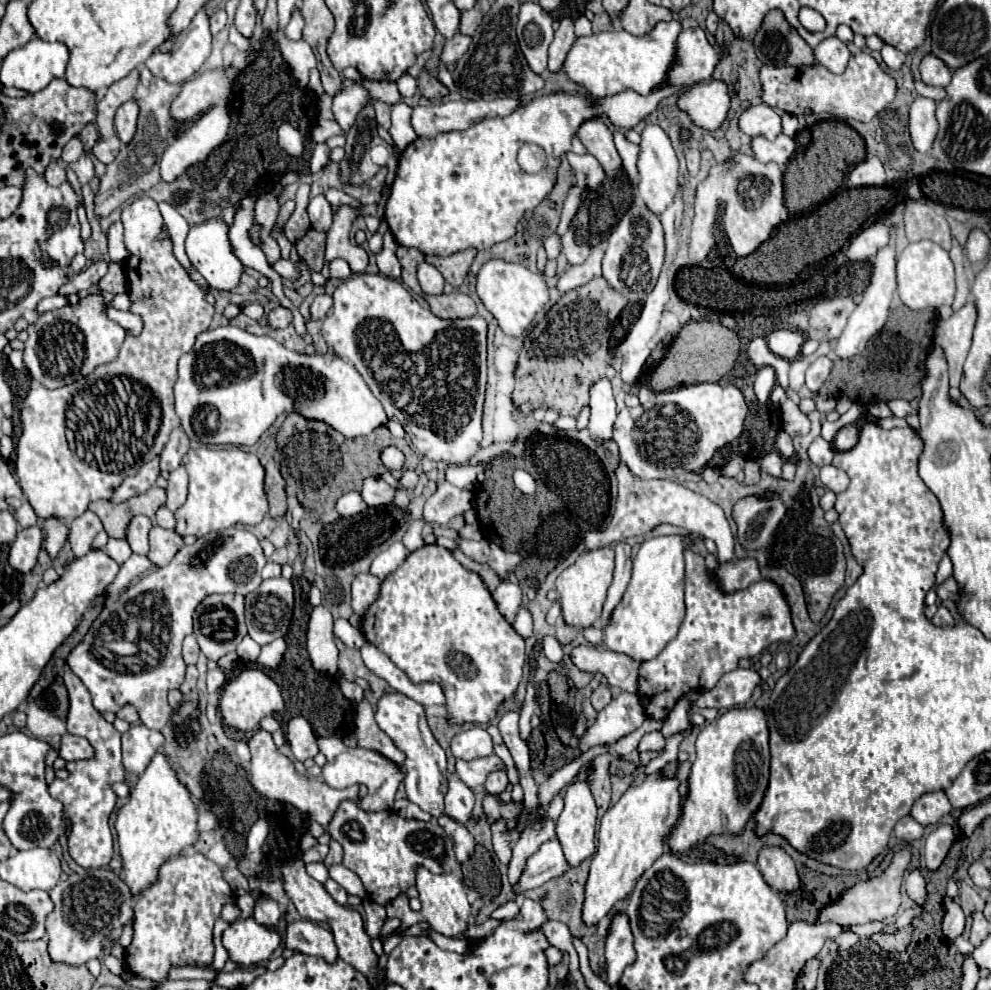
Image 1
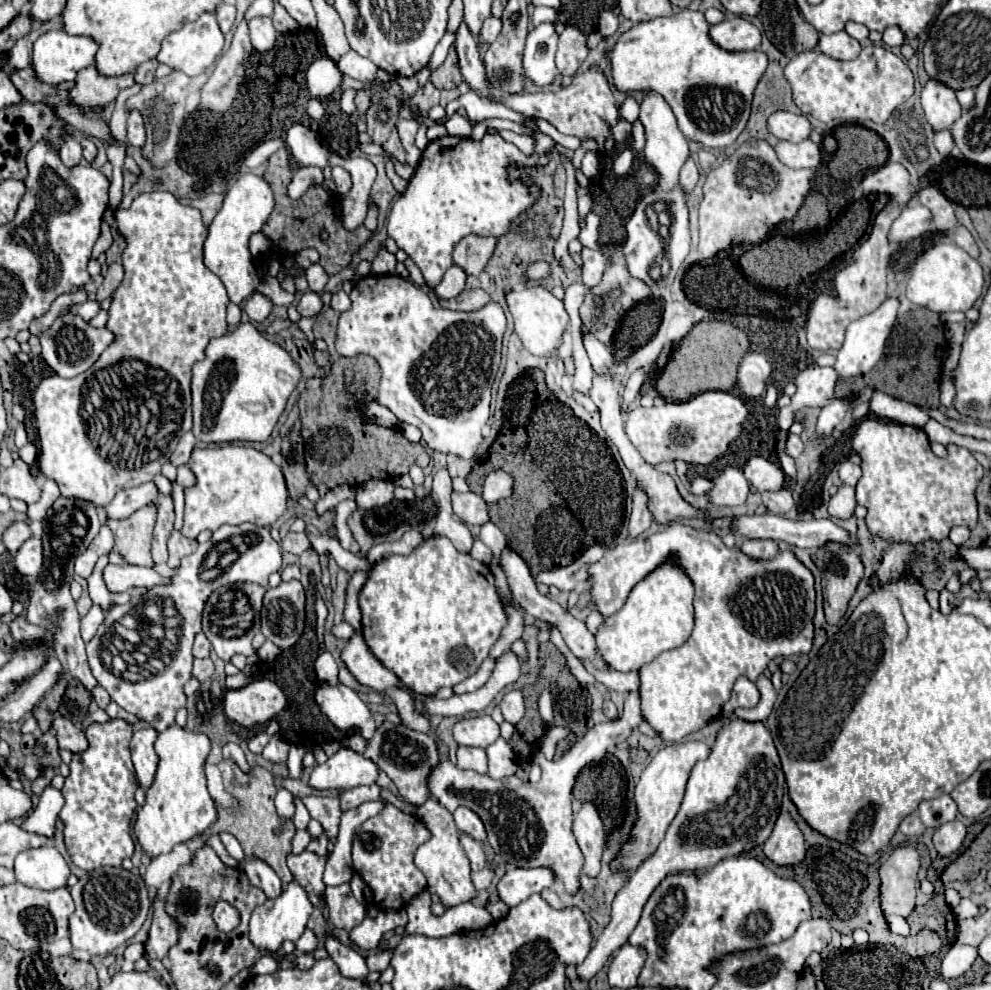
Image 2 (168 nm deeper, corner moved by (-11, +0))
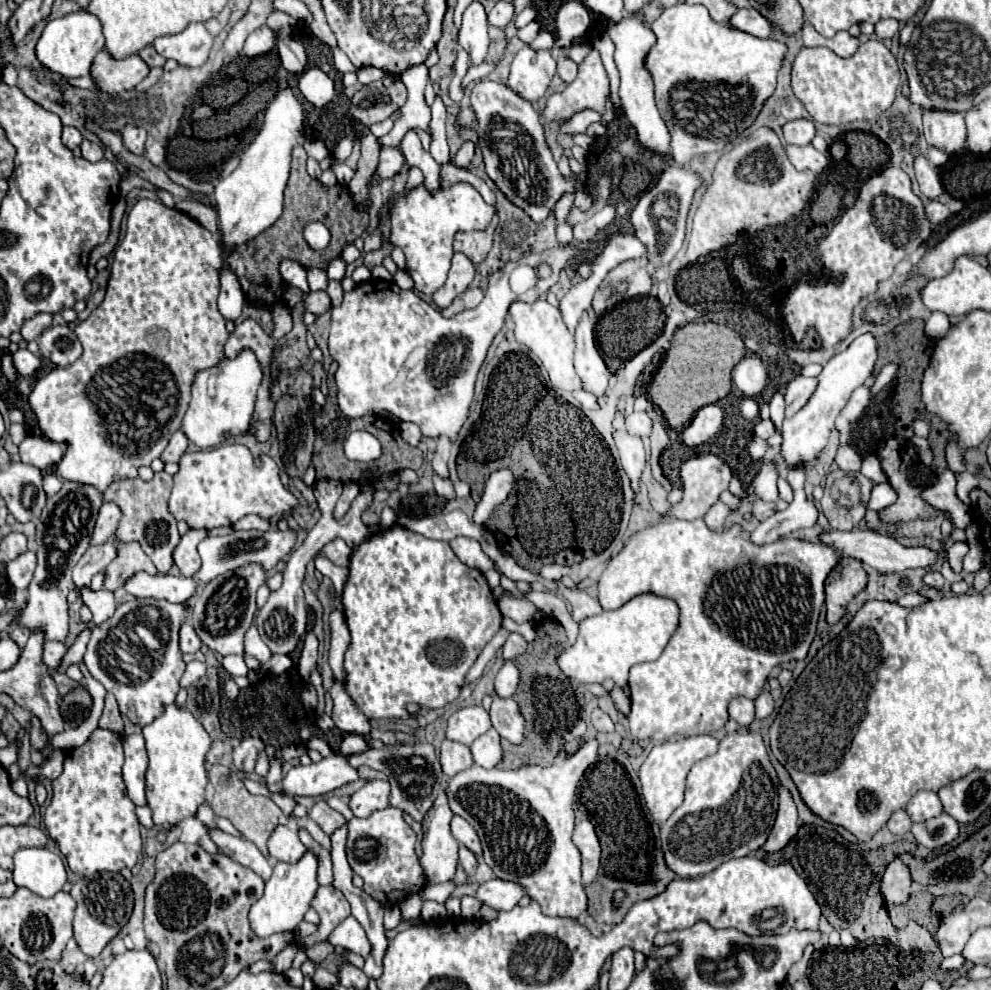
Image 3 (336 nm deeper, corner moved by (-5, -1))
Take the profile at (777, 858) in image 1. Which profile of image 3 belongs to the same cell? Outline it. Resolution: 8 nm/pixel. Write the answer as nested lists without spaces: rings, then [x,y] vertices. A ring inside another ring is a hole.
[[[782,784],[778,786],[778,794],[780,794],[778,816],[776,816],[774,828],[764,844],[766,852],[782,850],[798,832],[798,810],[796,810],[796,804],[792,800],[792,794]]]

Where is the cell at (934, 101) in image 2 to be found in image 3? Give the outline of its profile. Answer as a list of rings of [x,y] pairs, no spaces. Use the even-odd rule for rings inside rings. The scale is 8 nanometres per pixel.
[[[924,112],[924,138],[928,146],[954,154],[966,144],[966,124],[960,112]]]

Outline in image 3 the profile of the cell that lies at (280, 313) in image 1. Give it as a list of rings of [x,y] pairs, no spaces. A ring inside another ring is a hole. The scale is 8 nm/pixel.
[[[310,292],[306,294],[304,298],[304,304],[306,304],[306,310],[312,312],[312,314],[324,314],[332,308],[332,302],[330,302],[330,296],[326,292]]]

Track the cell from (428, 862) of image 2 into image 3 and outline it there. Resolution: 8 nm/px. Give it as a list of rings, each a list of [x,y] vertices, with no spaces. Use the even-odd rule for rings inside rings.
[[[440,794],[422,822],[424,840],[420,864],[428,884],[440,884],[454,878],[458,864],[458,842],[450,832],[452,816],[454,814],[448,806],[448,796]]]

